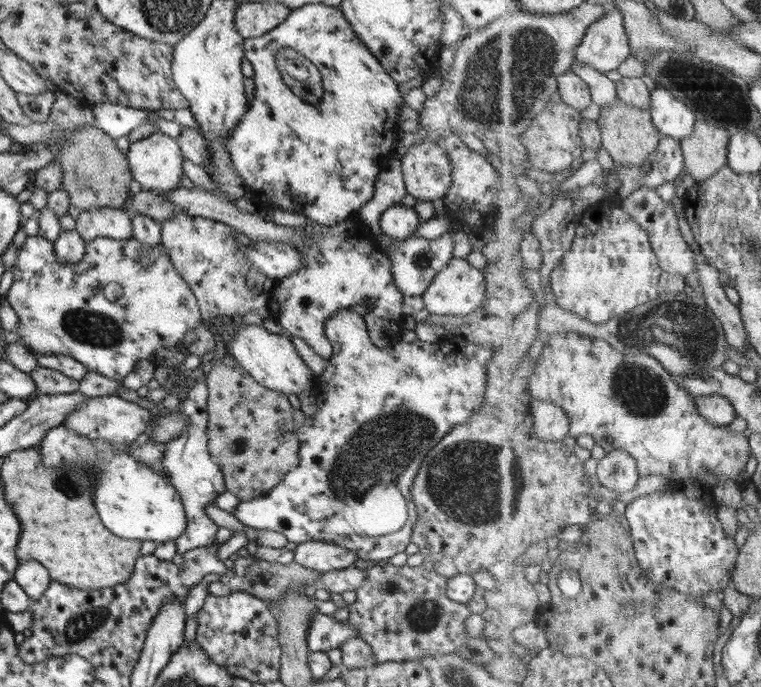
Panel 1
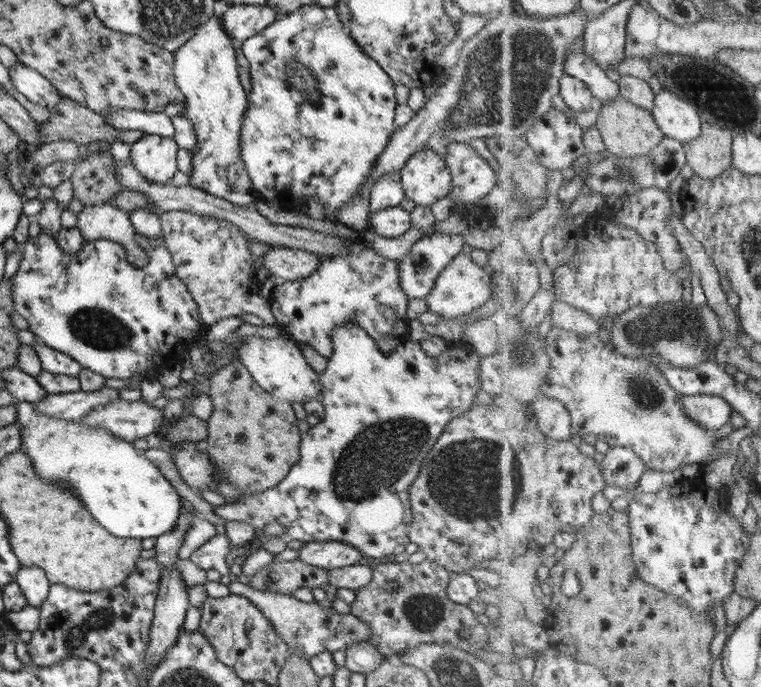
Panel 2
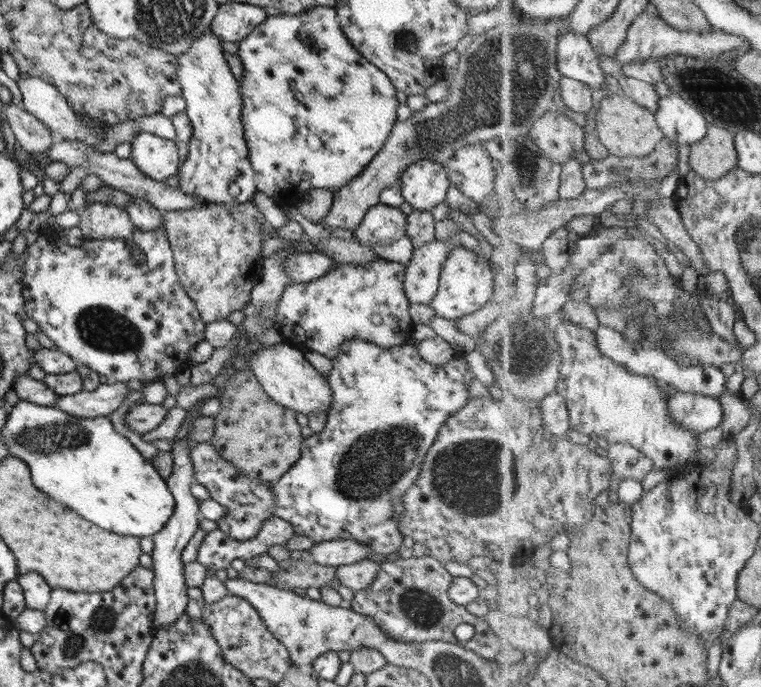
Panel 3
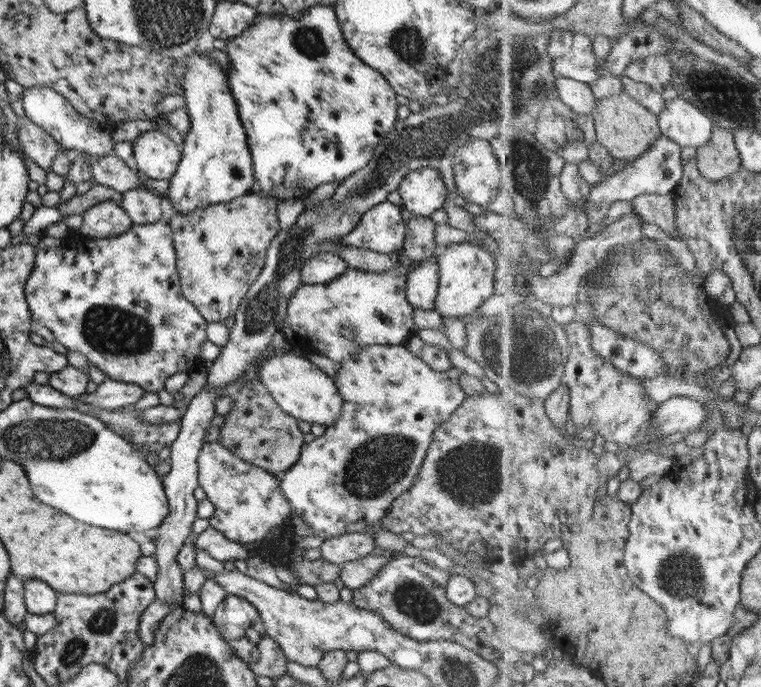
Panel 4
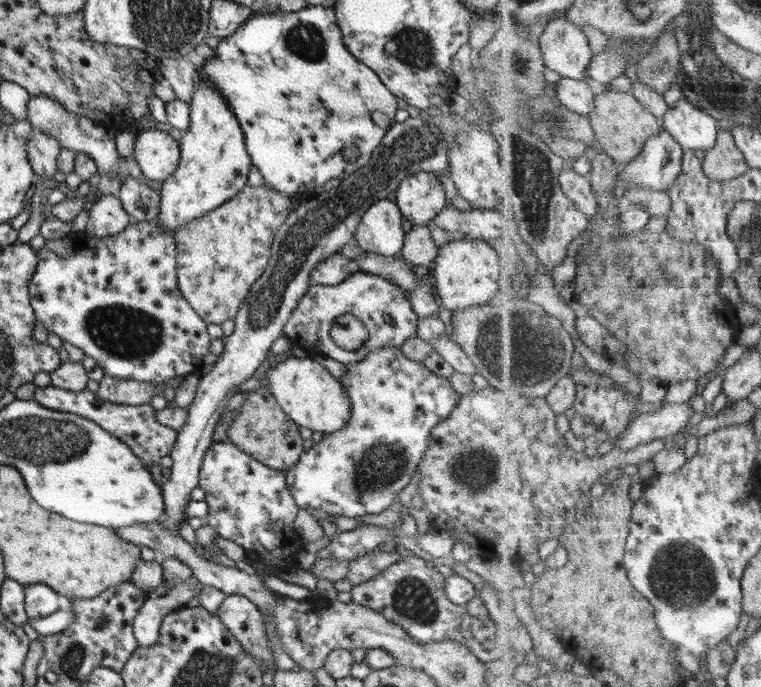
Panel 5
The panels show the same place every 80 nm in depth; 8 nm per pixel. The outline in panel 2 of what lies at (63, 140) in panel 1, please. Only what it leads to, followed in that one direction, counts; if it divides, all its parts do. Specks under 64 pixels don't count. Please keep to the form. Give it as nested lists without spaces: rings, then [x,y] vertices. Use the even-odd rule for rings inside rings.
[[[105,143],[85,144],[87,153],[73,163],[73,170],[69,176],[72,198],[77,199],[81,206],[113,205],[113,193],[121,192],[124,188],[115,179],[114,158],[110,155],[109,146]]]

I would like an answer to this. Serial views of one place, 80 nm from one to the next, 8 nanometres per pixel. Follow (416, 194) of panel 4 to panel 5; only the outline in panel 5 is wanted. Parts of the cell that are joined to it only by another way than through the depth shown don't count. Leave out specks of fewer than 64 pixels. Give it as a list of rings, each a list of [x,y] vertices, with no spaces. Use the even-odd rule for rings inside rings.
[[[420,171],[405,178],[394,191],[393,202],[399,209],[401,217],[413,226],[421,226],[431,222],[433,217],[445,206],[444,189],[437,174]]]

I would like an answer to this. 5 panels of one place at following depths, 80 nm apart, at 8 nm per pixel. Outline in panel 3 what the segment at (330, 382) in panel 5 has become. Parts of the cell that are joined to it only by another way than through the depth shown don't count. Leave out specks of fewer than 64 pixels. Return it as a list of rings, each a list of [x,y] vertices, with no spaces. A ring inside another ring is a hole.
[[[282,340],[278,344],[273,344],[272,347],[265,348],[263,346],[261,349],[257,349],[255,355],[252,355],[249,360],[249,368],[273,402],[308,417],[314,412],[327,412],[332,396],[325,376],[319,374],[305,360],[302,353]]]

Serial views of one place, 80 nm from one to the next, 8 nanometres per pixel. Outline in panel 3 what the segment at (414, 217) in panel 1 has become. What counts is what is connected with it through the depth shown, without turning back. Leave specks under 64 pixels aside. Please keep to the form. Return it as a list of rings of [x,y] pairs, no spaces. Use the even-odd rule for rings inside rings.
[[[377,204],[352,231],[361,245],[389,245],[405,235],[406,216],[397,207]]]

